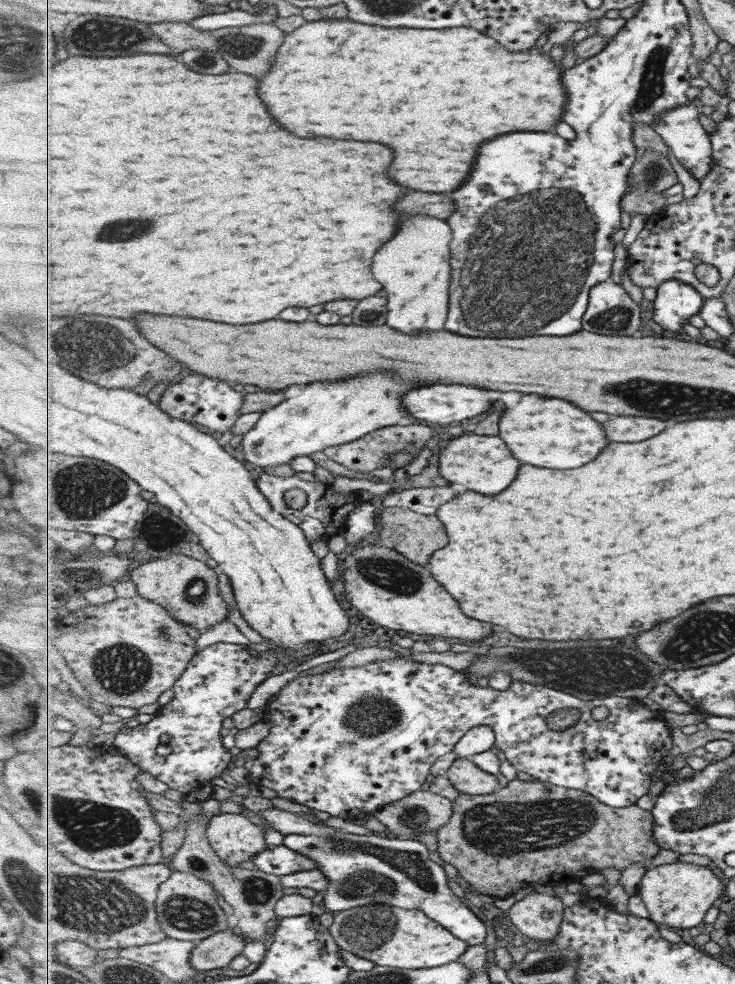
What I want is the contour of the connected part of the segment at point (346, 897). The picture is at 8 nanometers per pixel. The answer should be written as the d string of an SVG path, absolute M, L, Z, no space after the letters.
M337 831L328 837L290 834L284 837L283 844L312 858L327 877L329 886L317 899L331 914L379 902L407 910L421 910L471 947L487 940L487 926L459 896L453 894L443 865L433 862L429 848L417 839Z

